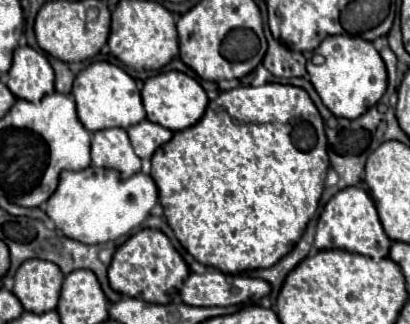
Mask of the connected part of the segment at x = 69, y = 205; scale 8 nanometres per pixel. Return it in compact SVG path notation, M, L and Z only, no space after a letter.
M90 165L82 171L62 171L52 197L46 201L46 215L70 239L80 243L106 243L130 233L138 227L158 201L158 187L150 175L142 171L122 179L116 169Z

